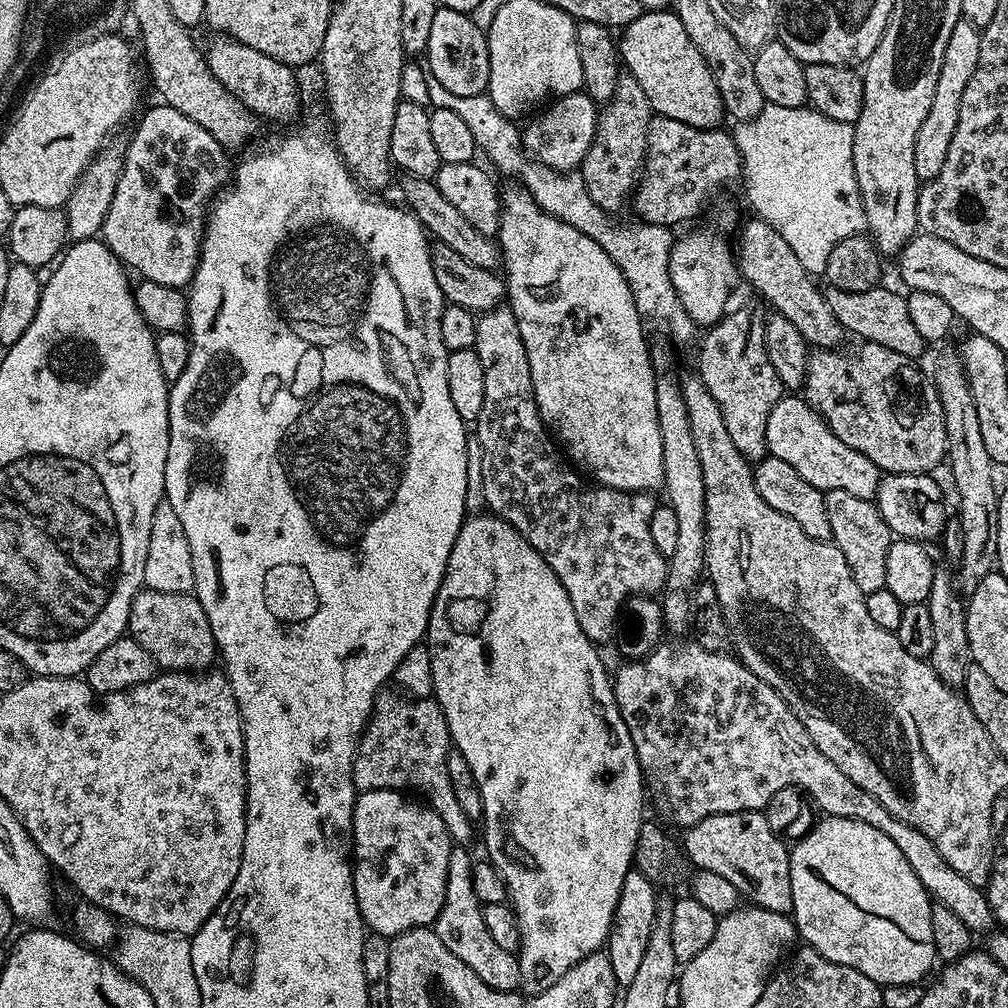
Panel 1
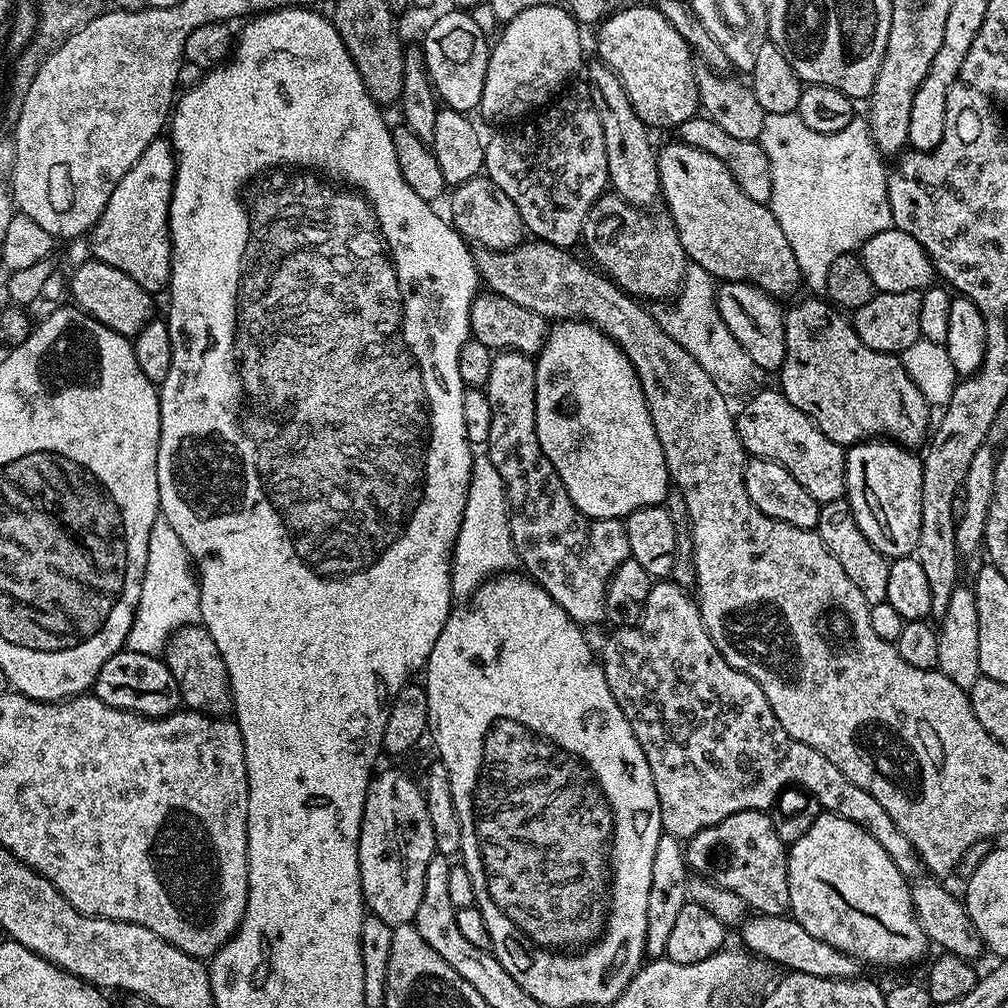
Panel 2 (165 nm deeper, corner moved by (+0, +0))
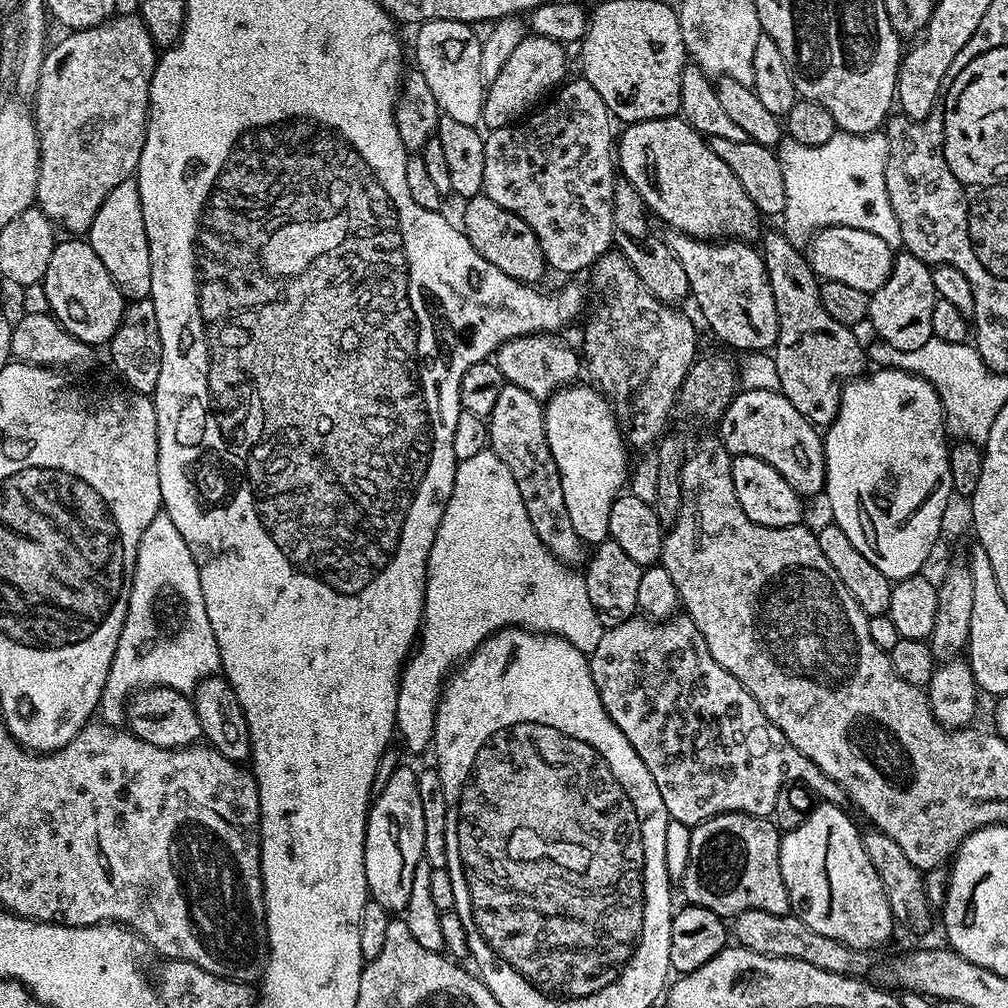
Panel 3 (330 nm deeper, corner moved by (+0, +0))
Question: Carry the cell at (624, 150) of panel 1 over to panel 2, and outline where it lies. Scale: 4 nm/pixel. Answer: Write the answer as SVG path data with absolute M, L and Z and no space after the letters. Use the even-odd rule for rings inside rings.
M599 196L584 223L582 244L588 247L592 255L591 263L622 291L645 301L668 302L684 284L684 275L690 261L684 253L671 216L648 215L652 214L628 204L621 196Z

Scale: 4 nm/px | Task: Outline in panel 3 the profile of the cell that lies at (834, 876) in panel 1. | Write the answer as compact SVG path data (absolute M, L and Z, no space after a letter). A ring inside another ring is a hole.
M817 803L802 826L781 835L782 882L786 882L791 911L810 930L818 930L818 934L826 934L826 938L834 938L851 948L873 950L892 936L892 911L890 902L886 902L886 890L882 890L882 878L878 878L878 870L874 870L870 854L864 849L861 829L856 829L844 810L839 804Z

